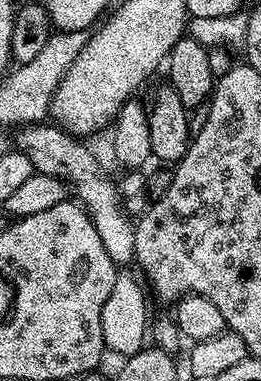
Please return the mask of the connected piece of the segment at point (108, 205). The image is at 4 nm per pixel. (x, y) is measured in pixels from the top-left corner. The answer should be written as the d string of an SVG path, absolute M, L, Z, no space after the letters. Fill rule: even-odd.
M57 124L23 125L17 131L17 149L32 160L35 171L44 176L56 176L72 191L83 210L89 214L96 232L100 236L100 244L104 244L104 252L119 267L126 268L134 262L136 236L135 223L126 215L124 198L119 194L119 183L106 176L105 170L98 163L98 158L85 146L81 137L67 133Z

